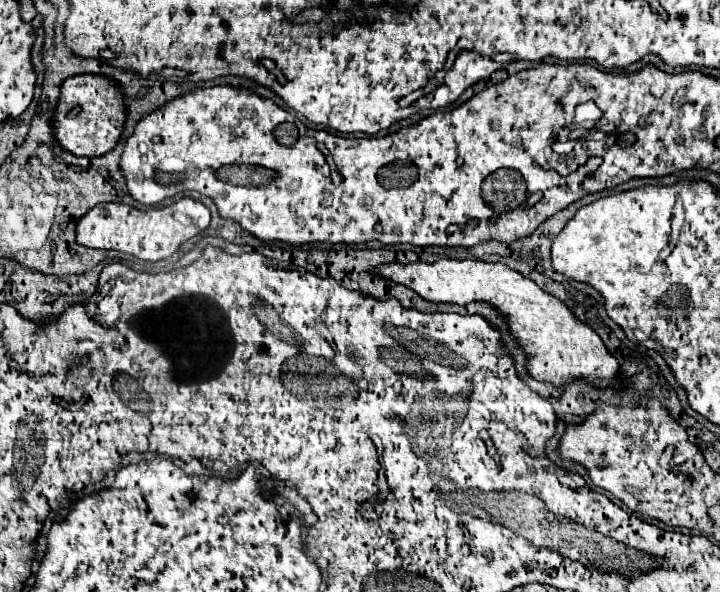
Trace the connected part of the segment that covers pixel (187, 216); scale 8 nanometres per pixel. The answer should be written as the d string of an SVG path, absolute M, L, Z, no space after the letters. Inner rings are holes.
M182 198L170 206L142 212L122 202L104 202L94 206L82 220L78 222L76 240L88 248L106 248L120 250L132 254L140 260L156 262L174 254L186 240L196 236L210 224L210 210L192 198Z

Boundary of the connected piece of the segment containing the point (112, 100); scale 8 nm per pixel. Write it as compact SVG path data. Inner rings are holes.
M98 74L72 76L62 84L60 104L54 112L54 136L62 148L66 148L76 156L86 156L86 158L102 156L118 144L124 132L126 114L128 114L126 96L124 88L118 82ZM74 106L80 106L82 112L78 116L68 116L68 112Z

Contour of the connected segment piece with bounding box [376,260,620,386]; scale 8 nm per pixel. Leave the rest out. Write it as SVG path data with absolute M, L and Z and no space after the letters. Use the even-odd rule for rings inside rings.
M438 260L434 264L414 262L408 266L384 264L376 272L412 288L422 298L436 304L468 304L474 300L484 300L496 306L508 318L512 334L526 348L530 356L528 372L538 380L564 386L574 378L584 378L592 386L612 386L618 376L620 368L616 358L606 350L604 342L590 326L576 320L558 298L546 294L530 278L524 278L504 264L488 264L478 260Z

